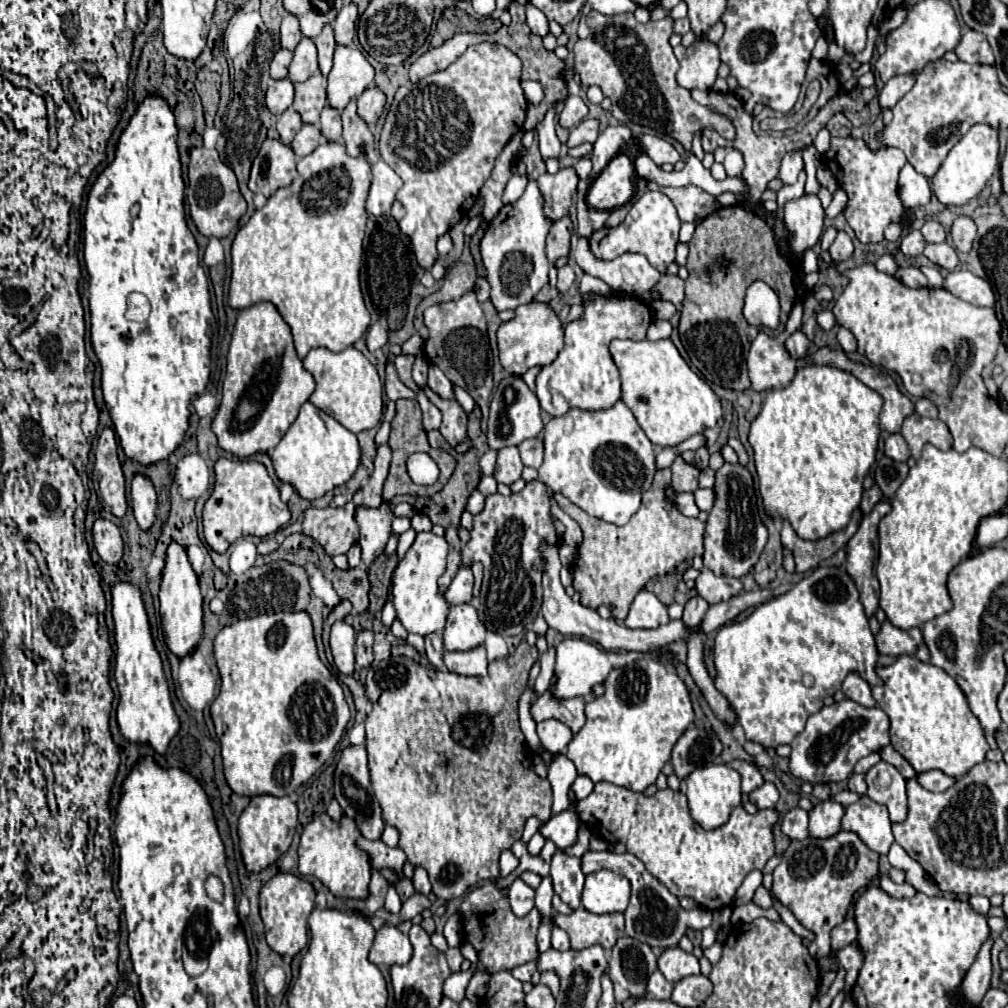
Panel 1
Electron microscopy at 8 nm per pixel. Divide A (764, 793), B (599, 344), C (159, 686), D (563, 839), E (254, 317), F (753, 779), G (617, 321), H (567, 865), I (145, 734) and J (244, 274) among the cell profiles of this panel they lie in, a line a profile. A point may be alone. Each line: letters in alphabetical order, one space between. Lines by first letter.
A
B G
C I
D
E
F
H
J

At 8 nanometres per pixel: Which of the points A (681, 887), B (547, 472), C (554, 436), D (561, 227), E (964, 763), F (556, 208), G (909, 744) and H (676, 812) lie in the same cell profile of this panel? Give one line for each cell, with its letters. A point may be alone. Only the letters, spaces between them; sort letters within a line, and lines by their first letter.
A H
B C
D
E G
F

